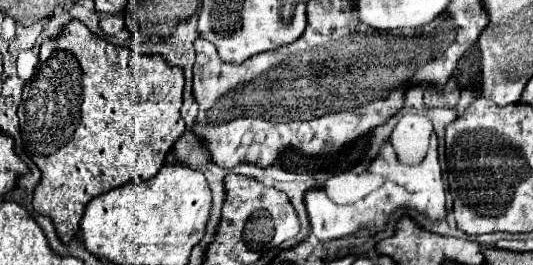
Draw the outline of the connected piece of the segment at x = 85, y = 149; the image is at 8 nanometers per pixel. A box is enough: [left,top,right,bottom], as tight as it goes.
[18,18,186,242]

